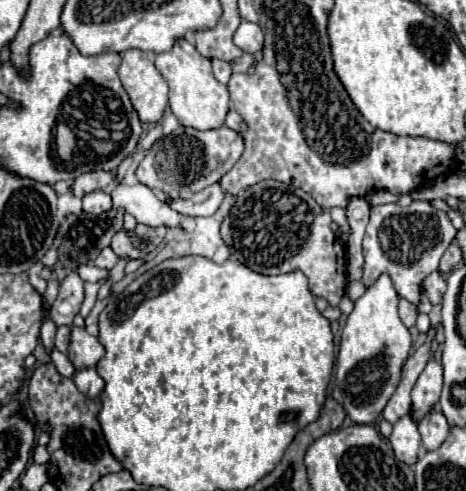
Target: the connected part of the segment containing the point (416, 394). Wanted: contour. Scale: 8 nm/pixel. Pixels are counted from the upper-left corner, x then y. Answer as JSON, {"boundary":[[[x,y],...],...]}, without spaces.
{"boundary":[[[430,358],[412,390],[412,418],[418,422],[438,402],[442,392],[442,364]]]}

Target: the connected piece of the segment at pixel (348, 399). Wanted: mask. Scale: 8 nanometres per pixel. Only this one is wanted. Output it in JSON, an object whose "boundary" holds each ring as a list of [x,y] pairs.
{"boundary":[[[380,276],[362,298],[354,302],[354,310],[342,330],[340,352],[336,360],[336,384],[342,390],[346,414],[356,424],[372,424],[384,410],[388,398],[400,382],[400,370],[410,354],[412,338],[398,318],[398,300],[388,276]]]}

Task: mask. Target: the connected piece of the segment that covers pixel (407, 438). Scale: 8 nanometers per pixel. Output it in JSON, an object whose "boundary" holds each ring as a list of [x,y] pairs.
{"boundary":[[[402,416],[394,424],[394,430],[390,434],[390,444],[392,444],[392,450],[398,460],[402,460],[406,464],[414,464],[418,460],[422,438],[416,428],[416,422],[410,416]]]}

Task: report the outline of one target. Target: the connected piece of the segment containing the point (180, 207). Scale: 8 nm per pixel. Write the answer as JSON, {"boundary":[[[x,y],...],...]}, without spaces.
{"boundary":[[[212,184],[196,194],[192,194],[190,198],[176,198],[170,206],[182,214],[188,216],[210,216],[218,210],[218,206],[224,200],[224,192],[220,190],[218,184]]]}

